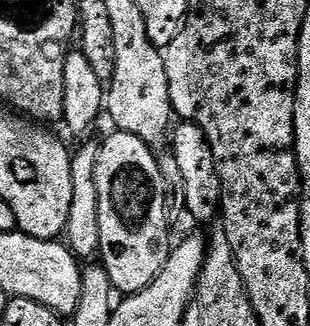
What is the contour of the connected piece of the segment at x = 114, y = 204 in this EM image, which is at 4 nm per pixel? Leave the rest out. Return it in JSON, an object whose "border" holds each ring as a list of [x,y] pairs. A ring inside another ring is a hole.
{"border":[[[112,132],[100,146],[96,183],[102,265],[109,272],[113,291],[121,290],[124,296],[137,294],[162,272],[174,245],[168,225],[168,189],[160,171],[160,159],[153,147],[138,140],[138,136]]]}

